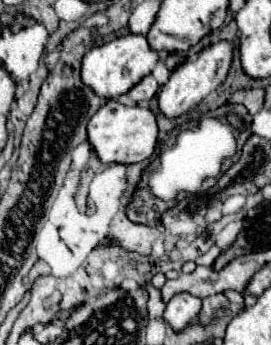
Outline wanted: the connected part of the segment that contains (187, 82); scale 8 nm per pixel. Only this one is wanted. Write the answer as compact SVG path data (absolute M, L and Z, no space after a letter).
M217 41L209 47L205 47L195 61L187 61L183 65L179 65L169 81L161 87L161 93L159 93L159 107L161 111L167 115L167 117L179 117L183 113L187 113L189 109L193 109L195 105L199 105L213 89L217 89L217 85L221 81L225 81L229 69L231 69L231 63L233 63L233 43L231 41Z

